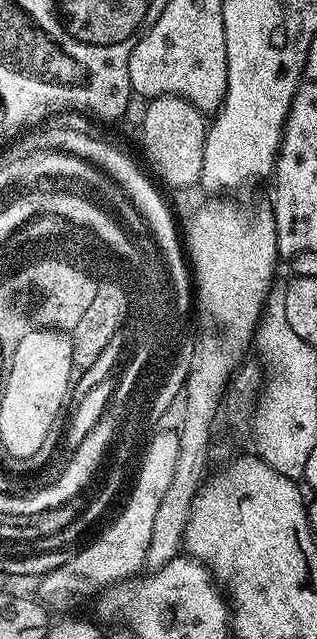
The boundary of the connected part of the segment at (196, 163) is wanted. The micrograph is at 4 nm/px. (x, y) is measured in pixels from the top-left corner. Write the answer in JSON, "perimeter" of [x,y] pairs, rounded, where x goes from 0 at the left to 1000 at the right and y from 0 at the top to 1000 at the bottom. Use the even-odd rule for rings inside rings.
{"perimeter":[[[505,149],[461,161],[442,200],[448,236],[473,254],[483,279],[514,294],[599,293],[634,282],[653,203],[653,182],[565,149]]]}

